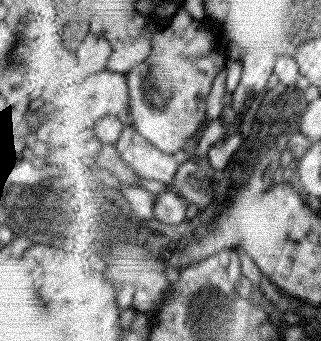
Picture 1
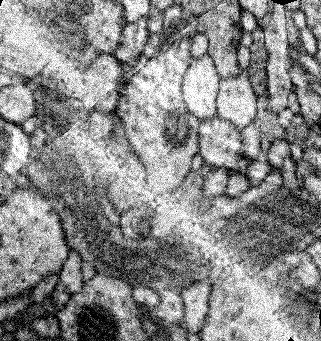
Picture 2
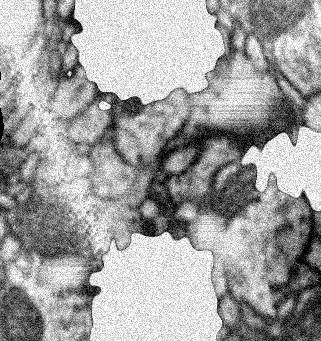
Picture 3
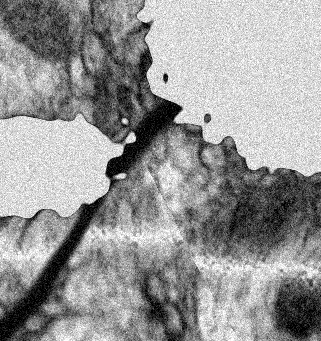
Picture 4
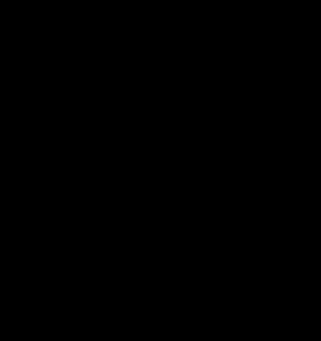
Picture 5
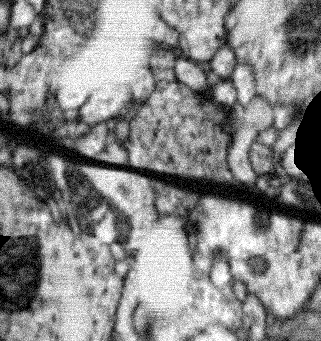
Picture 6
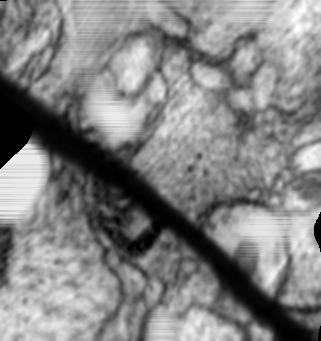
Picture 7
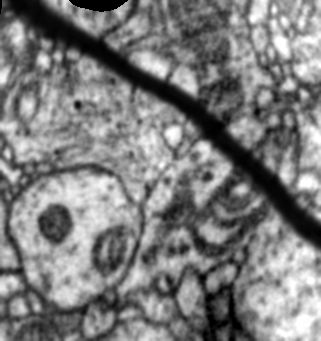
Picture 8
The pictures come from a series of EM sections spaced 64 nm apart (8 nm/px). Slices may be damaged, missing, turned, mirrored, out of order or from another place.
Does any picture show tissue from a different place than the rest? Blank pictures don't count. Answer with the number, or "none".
none

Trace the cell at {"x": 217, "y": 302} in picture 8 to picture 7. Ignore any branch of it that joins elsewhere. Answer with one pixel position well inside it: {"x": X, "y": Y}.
{"x": 137, "y": 322}

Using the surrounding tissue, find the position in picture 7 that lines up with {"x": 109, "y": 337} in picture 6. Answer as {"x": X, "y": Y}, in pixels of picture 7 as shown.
{"x": 108, "y": 335}

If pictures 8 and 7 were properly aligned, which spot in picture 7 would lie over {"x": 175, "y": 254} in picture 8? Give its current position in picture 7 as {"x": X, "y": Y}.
{"x": 172, "y": 250}

